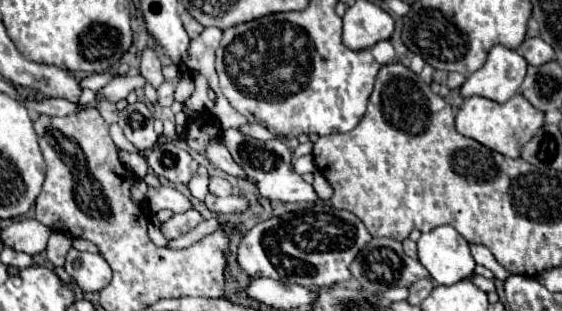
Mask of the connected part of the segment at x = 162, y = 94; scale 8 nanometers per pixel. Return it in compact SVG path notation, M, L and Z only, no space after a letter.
M164 81L164 83L158 87L158 99L160 99L160 105L170 107L170 105L174 103L174 83Z

